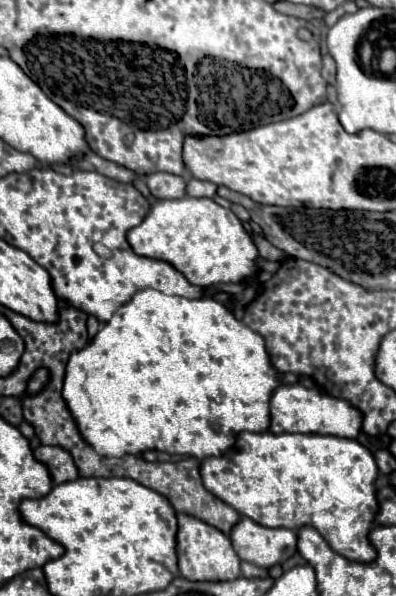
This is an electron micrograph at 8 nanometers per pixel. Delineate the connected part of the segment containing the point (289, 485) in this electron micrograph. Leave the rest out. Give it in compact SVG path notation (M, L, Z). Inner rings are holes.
M249 433L237 435L235 445L219 457L205 457L199 465L199 473L207 491L223 499L237 513L253 519L265 527L285 527L299 529L303 525L313 525L329 547L349 561L369 563L375 559L375 549L371 547L367 535L377 513L375 499L375 479L377 465L367 447L355 439L343 439L333 435L299 435L299 433Z

